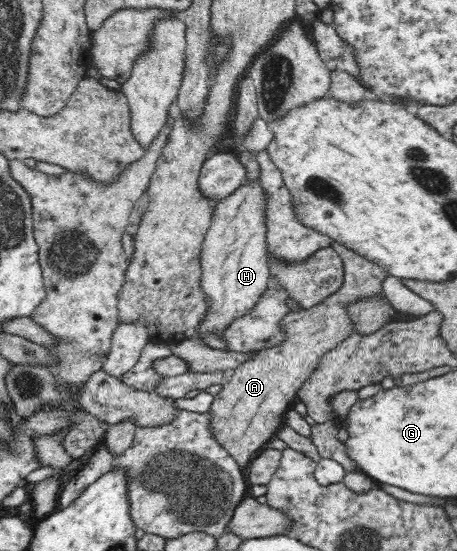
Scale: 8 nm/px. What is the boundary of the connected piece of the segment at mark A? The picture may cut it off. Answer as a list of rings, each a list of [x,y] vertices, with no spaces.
[[[333,241],[330,246],[341,255],[345,265],[343,288],[317,306],[301,312],[288,312],[283,316],[280,320],[283,340],[272,347],[246,353],[248,357],[245,362],[235,368],[231,380],[222,385],[206,411],[212,437],[233,457],[238,468],[245,468],[247,462],[263,448],[263,444],[274,439],[277,430],[286,424],[285,413],[298,401],[299,388],[316,371],[321,357],[343,342],[354,330],[354,322],[346,311],[346,304],[382,291],[382,280],[387,274],[381,265],[337,241]]]

